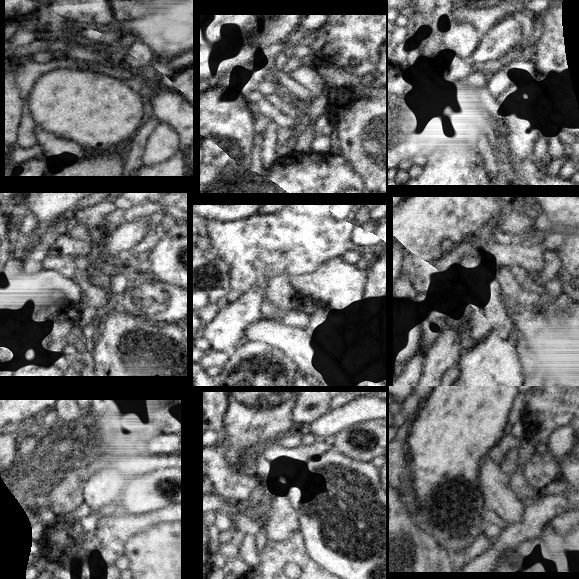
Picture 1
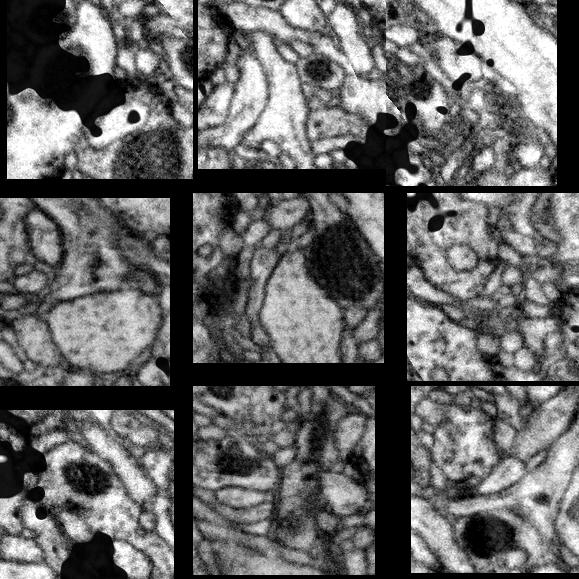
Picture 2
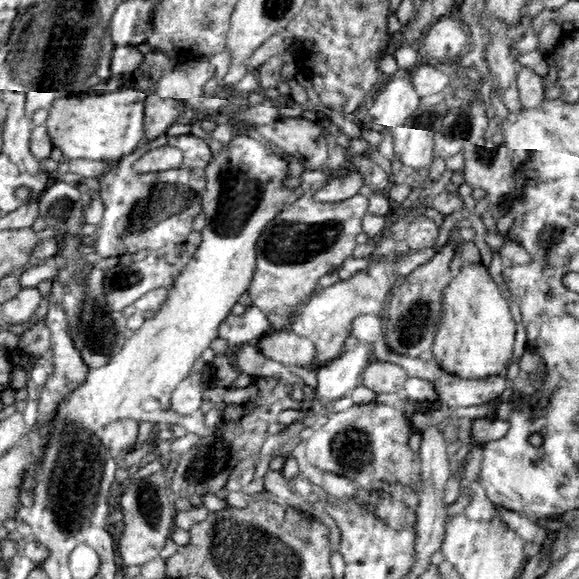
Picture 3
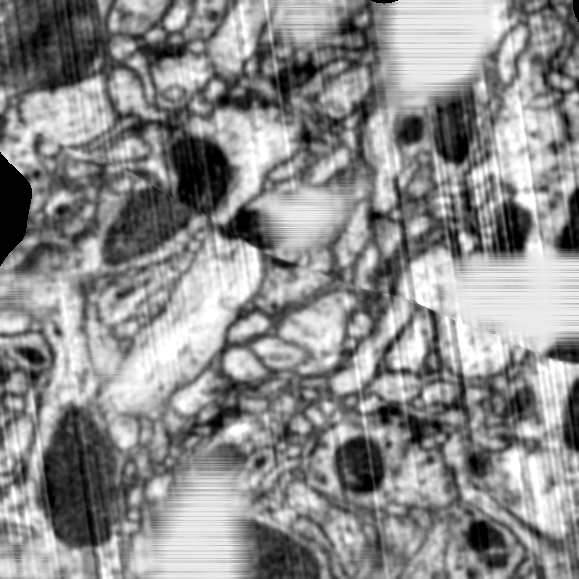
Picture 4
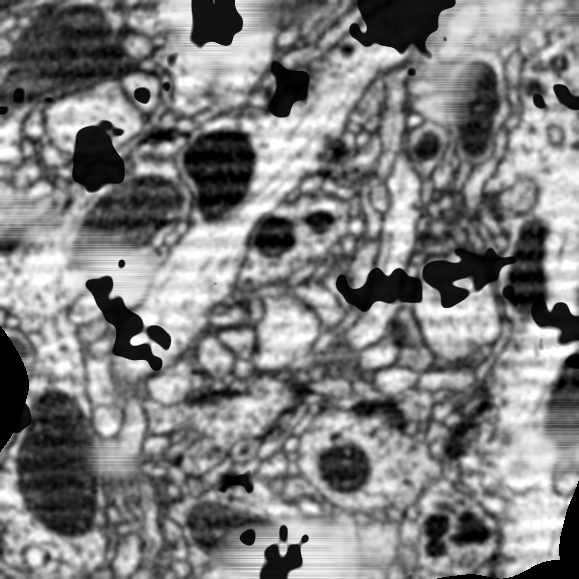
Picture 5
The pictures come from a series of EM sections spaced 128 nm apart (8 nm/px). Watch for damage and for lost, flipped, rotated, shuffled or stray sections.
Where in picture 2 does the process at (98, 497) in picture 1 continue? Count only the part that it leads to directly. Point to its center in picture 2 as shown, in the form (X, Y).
(462, 66)

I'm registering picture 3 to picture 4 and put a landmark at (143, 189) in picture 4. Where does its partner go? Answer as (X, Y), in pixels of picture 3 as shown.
(139, 183)

